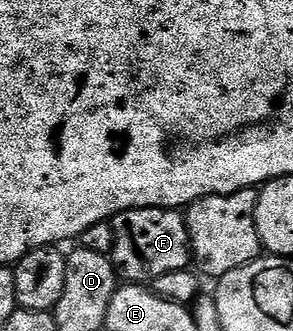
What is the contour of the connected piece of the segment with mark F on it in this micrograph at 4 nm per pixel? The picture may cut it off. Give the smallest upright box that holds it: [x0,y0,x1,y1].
[110,207,193,284]

